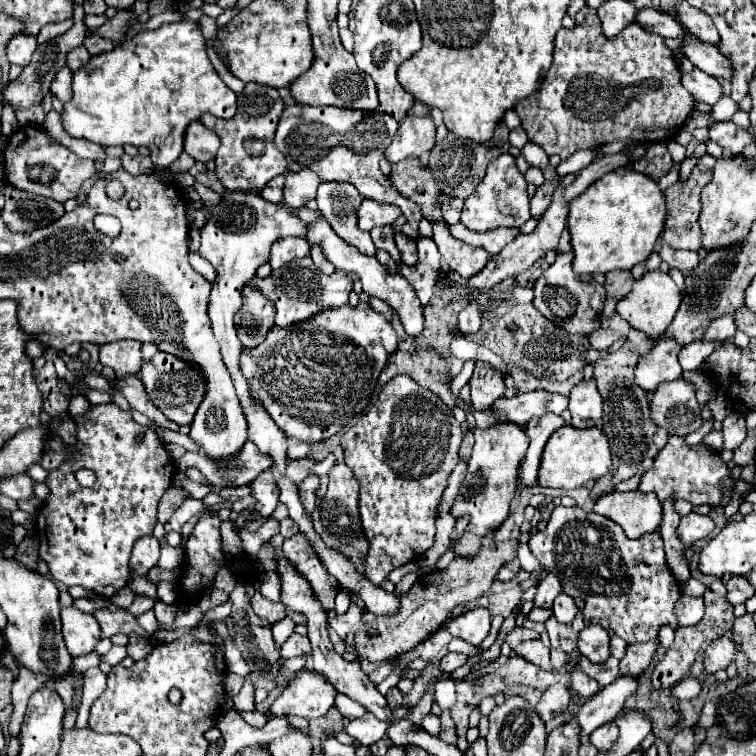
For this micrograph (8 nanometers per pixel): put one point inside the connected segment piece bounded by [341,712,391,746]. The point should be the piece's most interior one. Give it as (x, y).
(367, 729)

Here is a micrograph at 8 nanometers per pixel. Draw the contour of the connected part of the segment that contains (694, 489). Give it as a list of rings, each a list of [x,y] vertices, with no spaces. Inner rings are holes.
[[[671,436],[667,446],[655,456],[653,466],[641,476],[639,490],[655,492],[661,502],[665,502],[667,498],[673,498],[673,500],[687,500],[693,506],[699,506],[699,504],[717,506],[719,498],[721,498],[719,482],[727,474],[729,474],[727,464],[721,460],[717,450],[713,450],[705,444],[689,446],[689,444],[685,444],[685,440],[681,436]]]

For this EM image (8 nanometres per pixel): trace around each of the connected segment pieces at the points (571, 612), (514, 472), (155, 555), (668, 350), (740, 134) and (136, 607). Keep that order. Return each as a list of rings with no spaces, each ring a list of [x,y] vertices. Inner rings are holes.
[[[559,594],[559,598],[555,600],[555,606],[553,606],[553,616],[561,624],[571,624],[577,612],[579,612],[579,608],[575,606],[573,598],[569,598],[567,594]]]
[[[501,422],[489,428],[475,428],[475,446],[471,460],[467,464],[467,478],[461,486],[461,494],[457,496],[451,512],[455,518],[461,514],[469,516],[467,532],[483,536],[487,528],[501,526],[503,520],[509,516],[509,506],[517,496],[517,476],[519,476],[519,462],[523,458],[523,450],[527,450],[529,436],[525,430],[515,422]]]
[[[155,536],[139,538],[131,554],[131,572],[147,576],[147,572],[157,564],[157,560],[159,560],[159,540]]]
[[[661,340],[651,348],[649,354],[639,358],[635,366],[635,384],[647,394],[655,392],[659,382],[669,382],[681,378],[681,366],[677,362],[681,346],[675,340]]]
[[[719,122],[709,130],[709,138],[731,154],[741,154],[747,144],[753,142],[751,132],[739,128],[733,122]]]
[[[135,594],[133,604],[131,604],[129,608],[125,608],[125,610],[127,610],[127,612],[131,612],[133,616],[139,616],[139,614],[143,614],[143,612],[151,610],[151,608],[153,608],[153,604],[155,604],[155,600],[153,600],[151,596],[147,596],[147,594]]]

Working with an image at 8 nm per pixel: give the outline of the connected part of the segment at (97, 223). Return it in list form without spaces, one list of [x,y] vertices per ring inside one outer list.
[[[97,215],[93,224],[99,232],[112,238],[118,236],[121,230],[119,220],[111,215]]]

